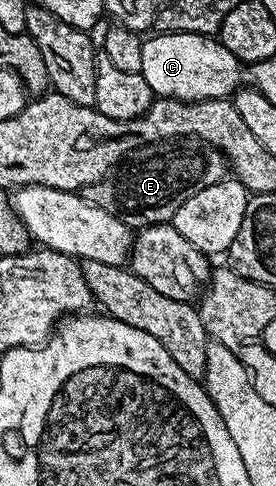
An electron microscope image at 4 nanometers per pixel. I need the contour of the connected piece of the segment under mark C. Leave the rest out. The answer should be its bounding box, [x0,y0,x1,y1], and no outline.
[141,34,244,100]

